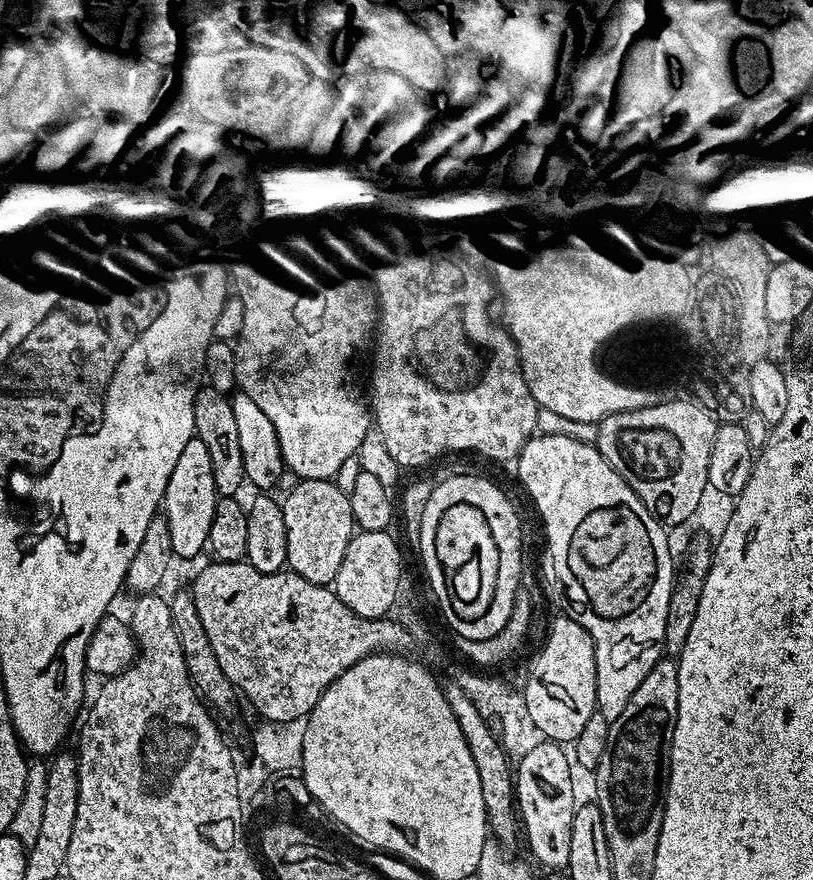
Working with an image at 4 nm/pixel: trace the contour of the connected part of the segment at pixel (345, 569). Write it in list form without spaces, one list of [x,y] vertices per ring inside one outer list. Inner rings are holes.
[[[391,531],[362,532],[353,535],[350,546],[346,546],[346,558],[342,558],[342,566],[338,566],[338,574],[334,581],[334,589],[354,613],[366,619],[387,617],[394,605],[394,594],[402,567],[400,567],[400,548],[392,537]]]

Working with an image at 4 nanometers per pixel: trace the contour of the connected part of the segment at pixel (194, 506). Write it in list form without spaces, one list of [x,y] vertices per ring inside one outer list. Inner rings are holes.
[[[193,437],[186,444],[174,473],[170,476],[162,501],[162,514],[167,518],[173,555],[177,558],[194,558],[203,553],[207,545],[210,523],[217,502],[210,454],[202,441]]]

